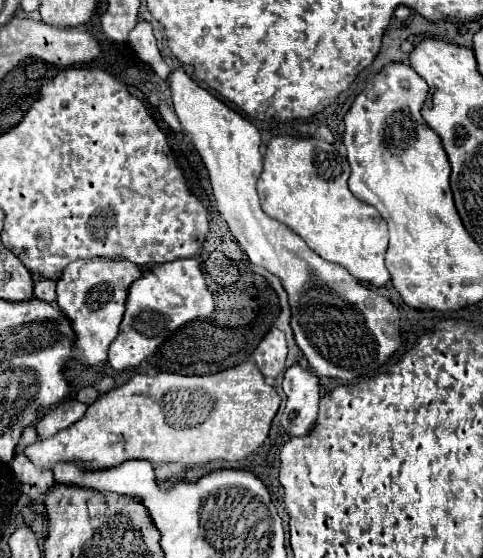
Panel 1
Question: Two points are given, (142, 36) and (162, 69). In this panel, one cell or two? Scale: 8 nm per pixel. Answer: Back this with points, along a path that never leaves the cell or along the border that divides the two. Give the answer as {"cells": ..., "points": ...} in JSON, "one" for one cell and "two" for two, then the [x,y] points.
{"cells":"one","points":[[148,53]]}

